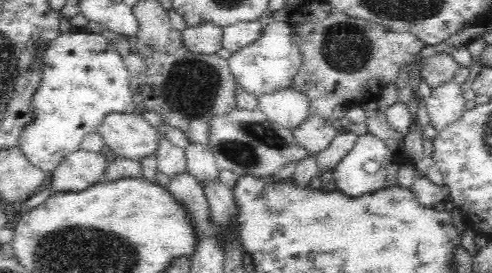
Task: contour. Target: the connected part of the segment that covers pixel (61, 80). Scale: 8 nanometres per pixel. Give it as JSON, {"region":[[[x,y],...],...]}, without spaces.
{"region":[[[73,32],[60,34],[49,40],[41,58],[41,83],[33,94],[29,104],[31,118],[23,127],[18,147],[27,155],[30,163],[48,174],[64,161],[65,156],[82,148],[83,139],[91,133],[97,133],[105,118],[115,113],[133,113],[139,101],[130,87],[128,68],[120,51],[112,45],[112,40],[104,34]]]}

